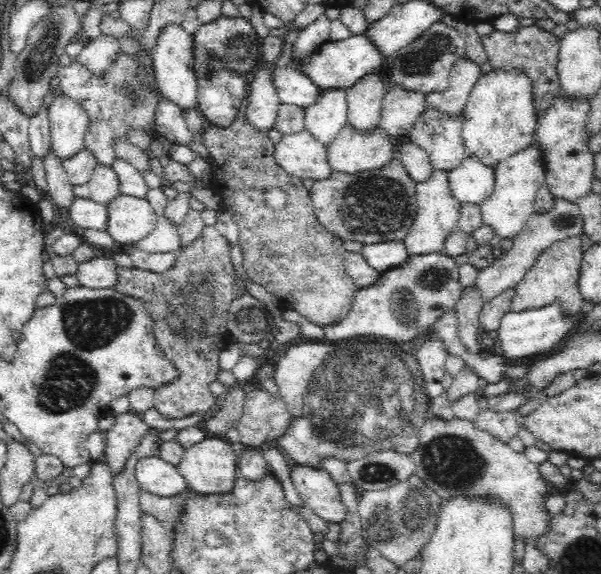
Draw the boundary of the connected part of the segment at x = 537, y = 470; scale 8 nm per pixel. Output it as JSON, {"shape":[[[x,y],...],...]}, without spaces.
{"shape":[[[430,416],[419,430],[416,450],[409,456],[414,461],[416,476],[442,501],[442,505],[455,500],[455,497],[498,505],[511,516],[514,541],[521,541],[526,546],[534,545],[547,536],[547,533],[551,533],[552,515],[549,514],[546,504],[549,499],[547,495],[549,481],[543,476],[541,466],[531,462],[523,452],[515,452],[510,446],[497,441],[494,437],[473,429],[471,421],[453,418],[447,422]]]}

